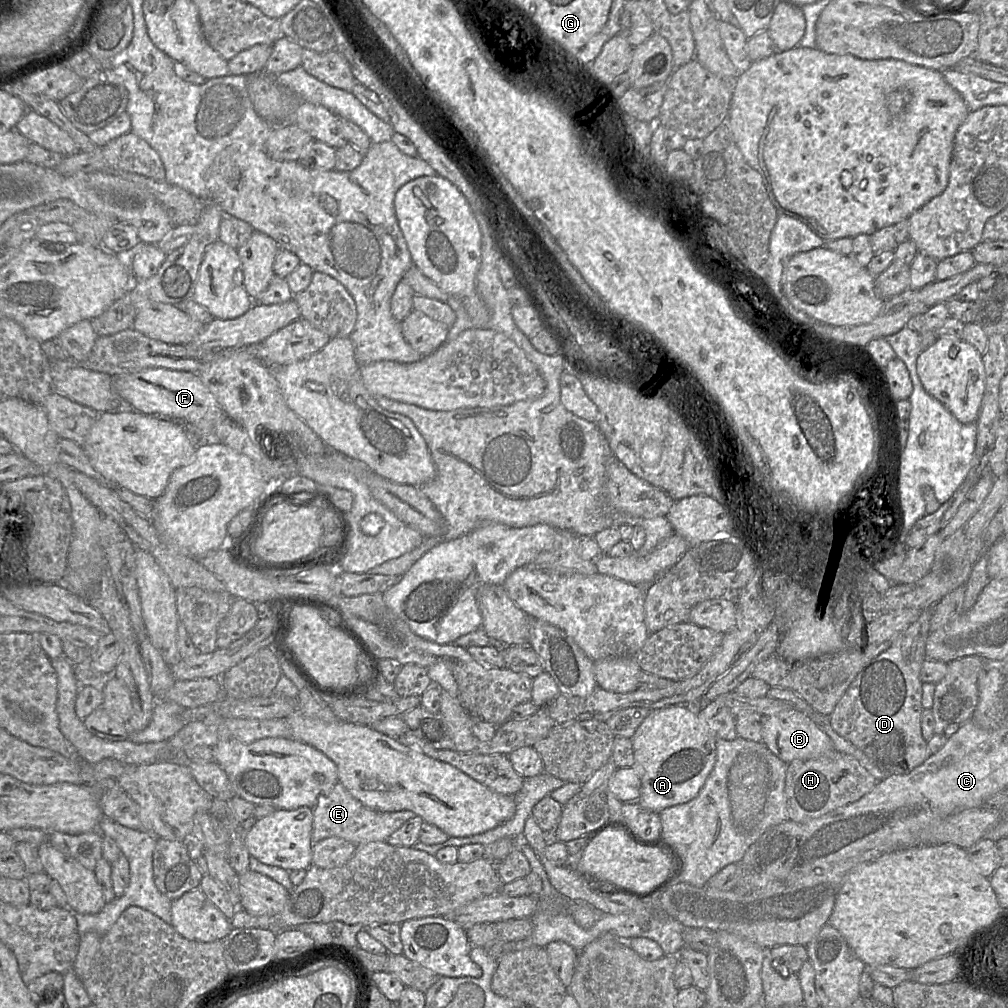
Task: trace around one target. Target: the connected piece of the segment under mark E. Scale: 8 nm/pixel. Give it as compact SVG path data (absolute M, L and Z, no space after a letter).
M338 781L327 795L319 797L313 808L313 845L329 837L340 837L356 846L369 842L386 841L393 832L415 815L414 812L408 810L396 812L372 810L355 799Z

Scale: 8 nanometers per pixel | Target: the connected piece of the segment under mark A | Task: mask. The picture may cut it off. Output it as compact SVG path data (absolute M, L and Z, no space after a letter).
M685 705L651 710L631 740L634 751L633 768L641 780L641 793L637 802L643 808L655 813L694 799L703 787L716 761L717 738L707 724L698 718L698 711Z

